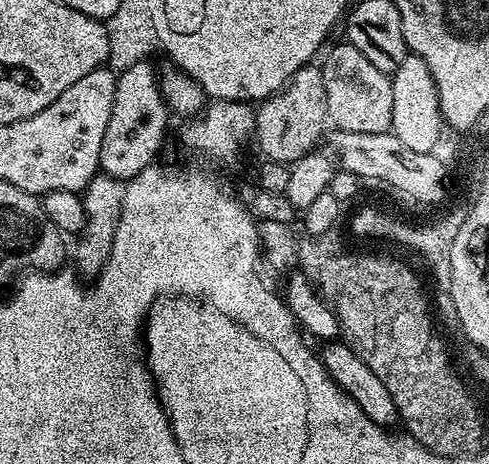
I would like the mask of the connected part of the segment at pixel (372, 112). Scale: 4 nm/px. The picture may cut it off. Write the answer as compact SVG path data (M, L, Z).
M340 41L331 52L329 51L322 56L324 59L321 59L327 94L328 120L336 128L345 131L360 131L361 133L391 131L391 118L393 117L391 76L381 73L377 65L371 64L349 42Z

